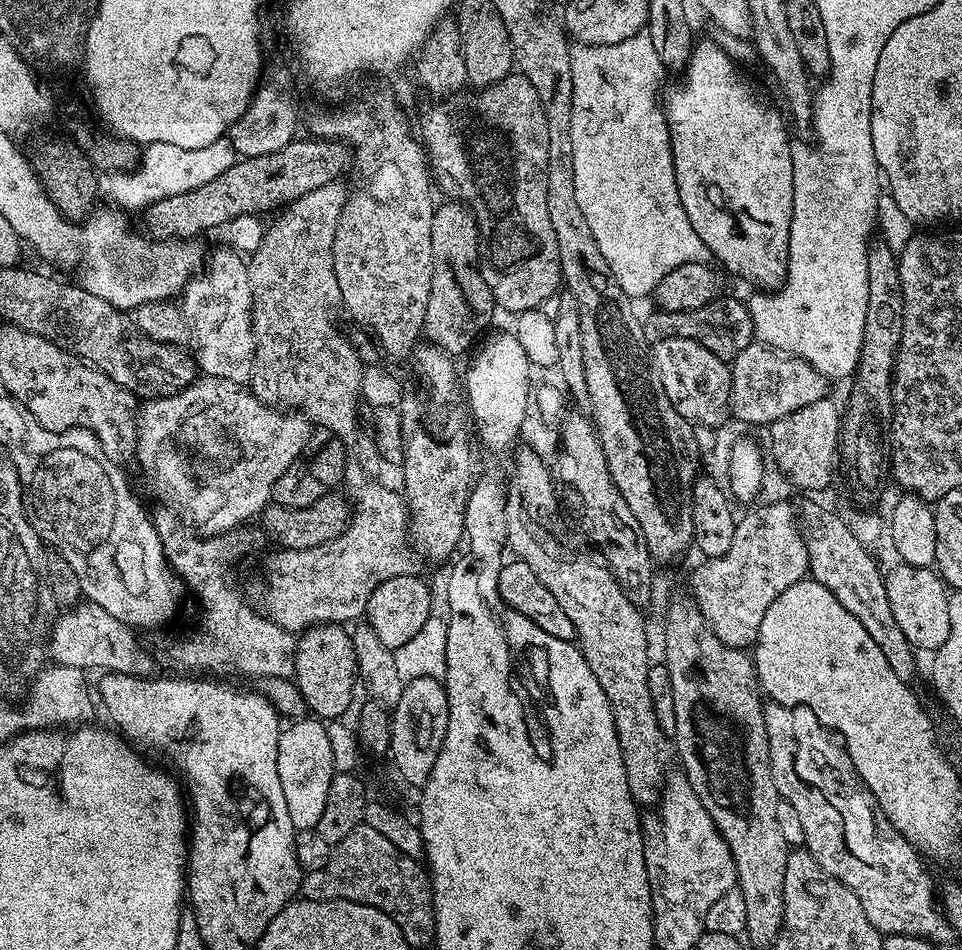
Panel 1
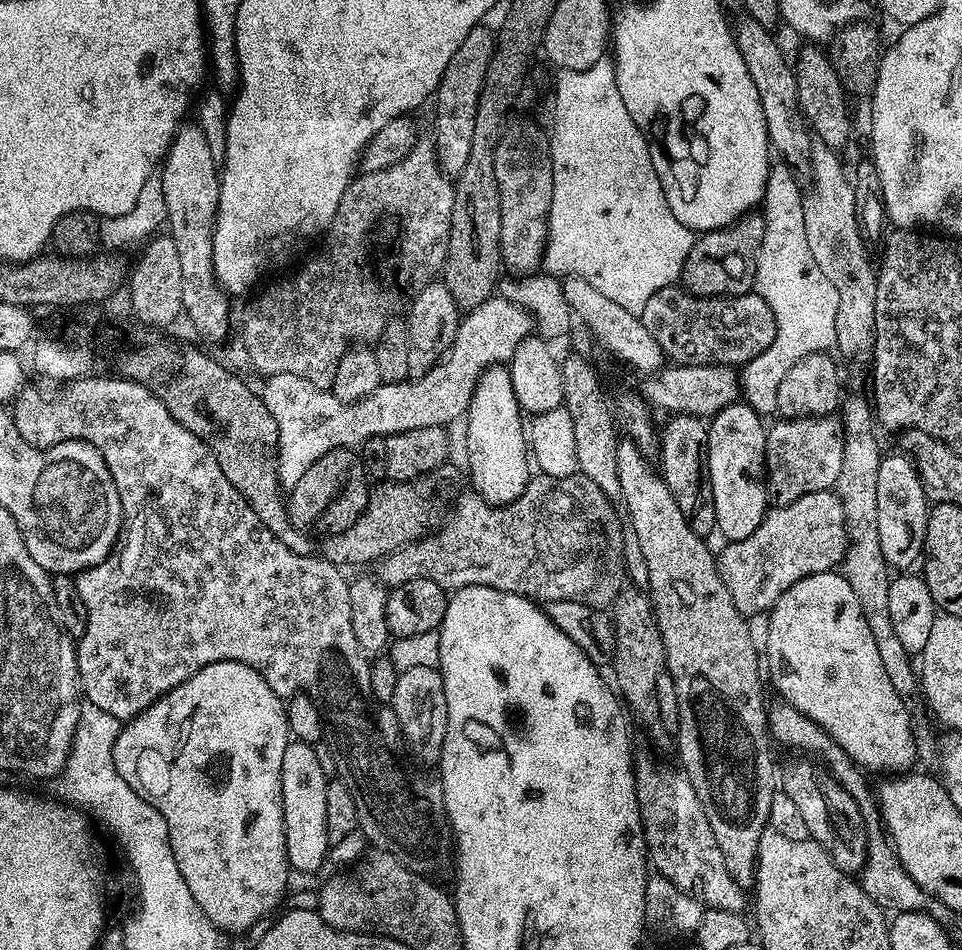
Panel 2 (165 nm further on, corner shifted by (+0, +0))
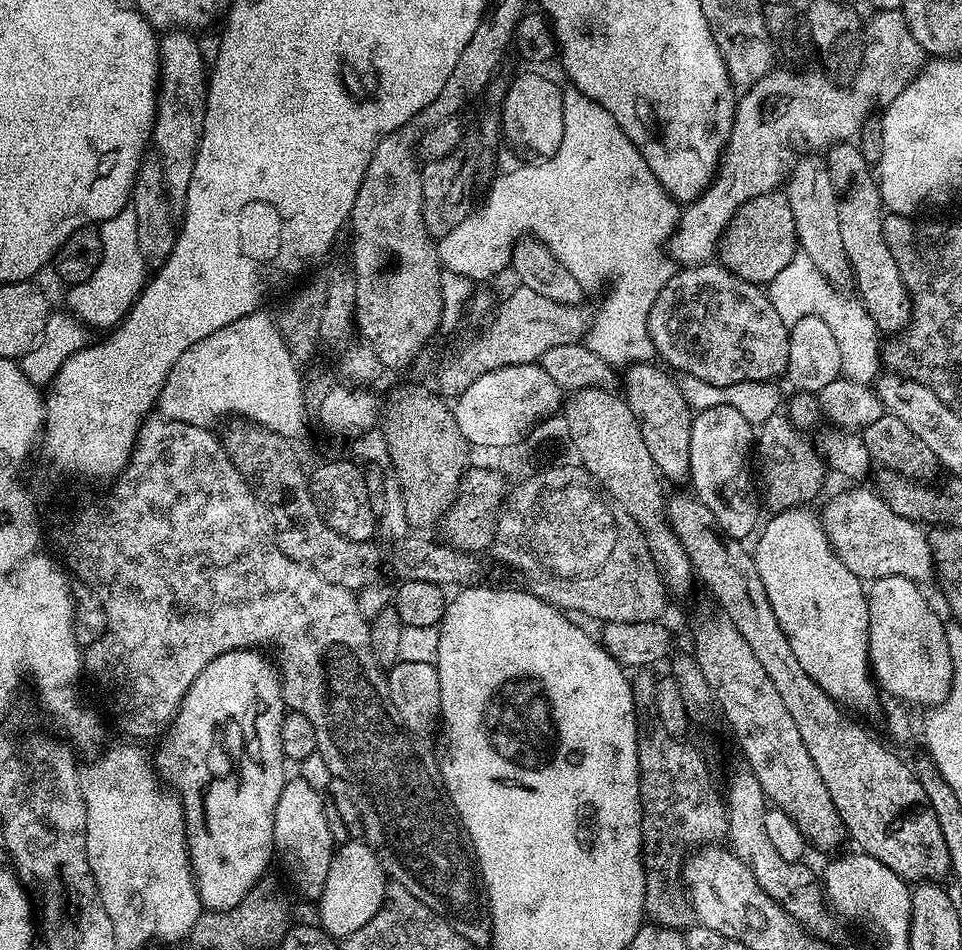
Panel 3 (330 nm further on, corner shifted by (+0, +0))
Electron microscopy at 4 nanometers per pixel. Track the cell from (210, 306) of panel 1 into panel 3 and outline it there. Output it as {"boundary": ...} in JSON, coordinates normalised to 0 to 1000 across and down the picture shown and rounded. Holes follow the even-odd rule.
{"boundary":[[[175,32],[165,39],[166,92],[162,98],[162,131],[158,134],[160,160],[170,176],[170,191],[180,220],[191,218],[193,200],[198,196],[198,183],[202,183],[202,171],[206,149],[210,145],[210,128],[214,124],[217,73],[210,56],[206,54],[206,41],[195,32]]]}

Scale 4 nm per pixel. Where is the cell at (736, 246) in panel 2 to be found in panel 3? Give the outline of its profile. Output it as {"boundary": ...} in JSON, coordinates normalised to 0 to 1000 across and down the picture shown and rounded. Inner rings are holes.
{"boundary":[[[806,200],[775,213],[763,225],[746,258],[746,274],[767,293],[781,299],[797,301],[813,280],[817,280],[828,268],[827,235],[821,222],[819,203]]]}

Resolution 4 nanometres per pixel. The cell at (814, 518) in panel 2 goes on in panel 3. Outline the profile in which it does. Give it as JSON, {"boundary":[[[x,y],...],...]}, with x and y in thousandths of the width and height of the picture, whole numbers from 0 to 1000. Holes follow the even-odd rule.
{"boundary":[[[884,512],[873,518],[854,538],[857,561],[879,600],[895,613],[916,611],[922,606],[942,607],[963,615],[972,605],[968,567],[951,548],[929,541],[925,533],[905,513]]]}

